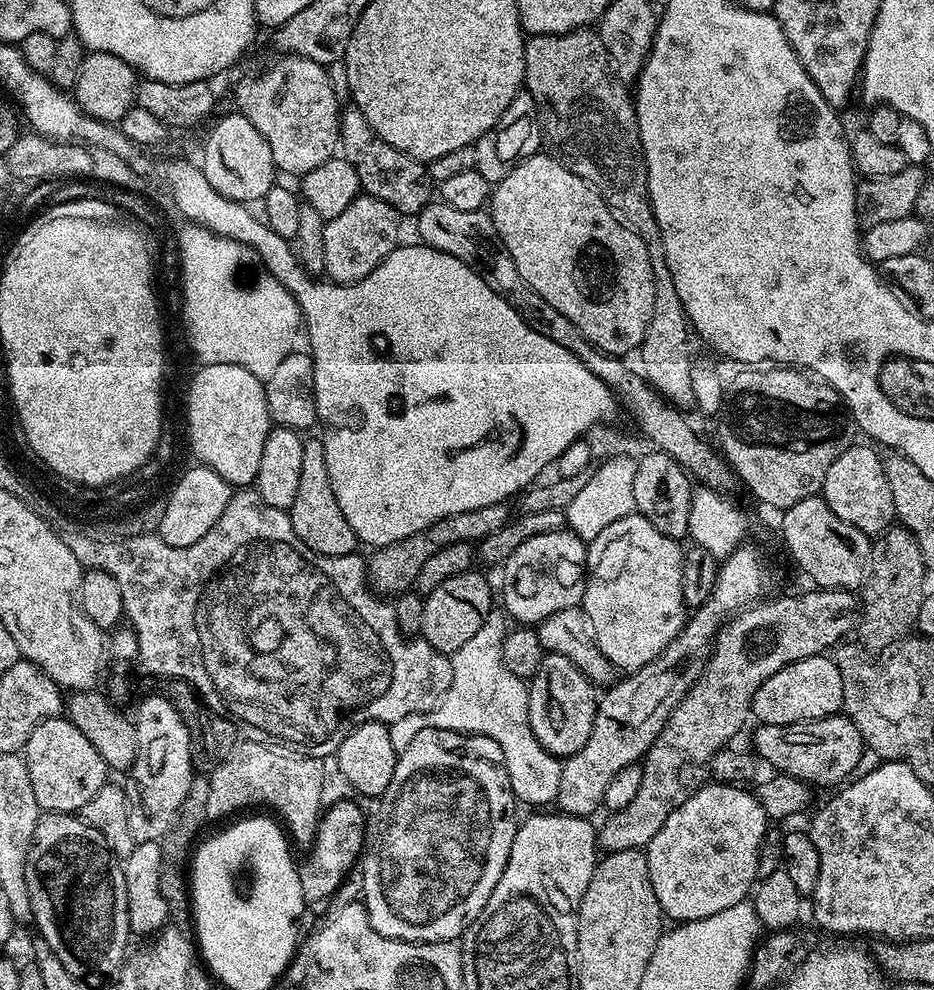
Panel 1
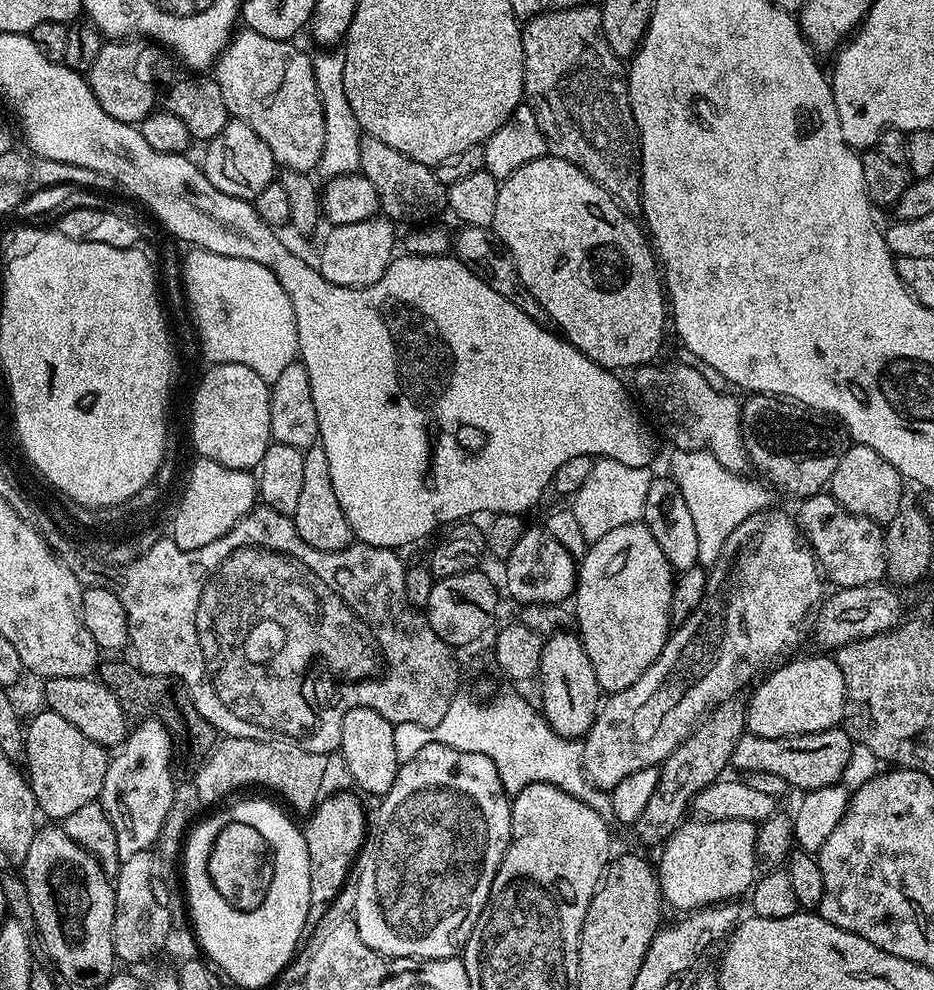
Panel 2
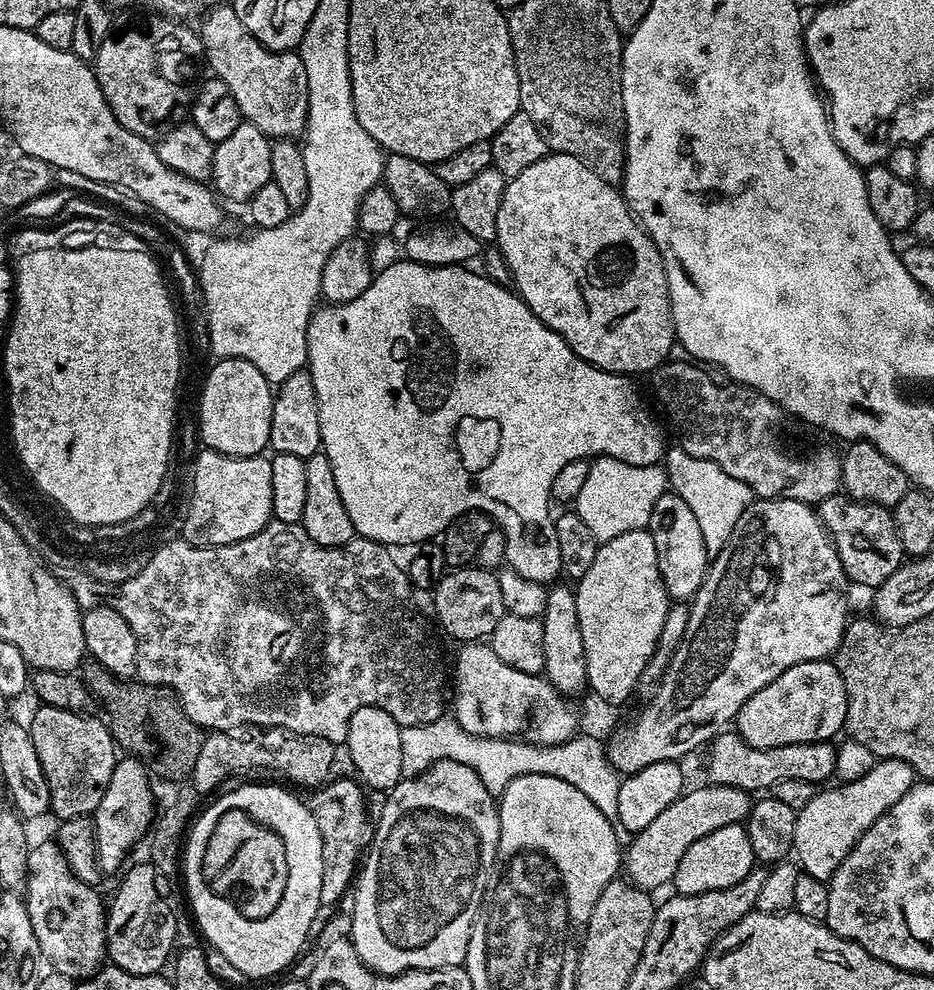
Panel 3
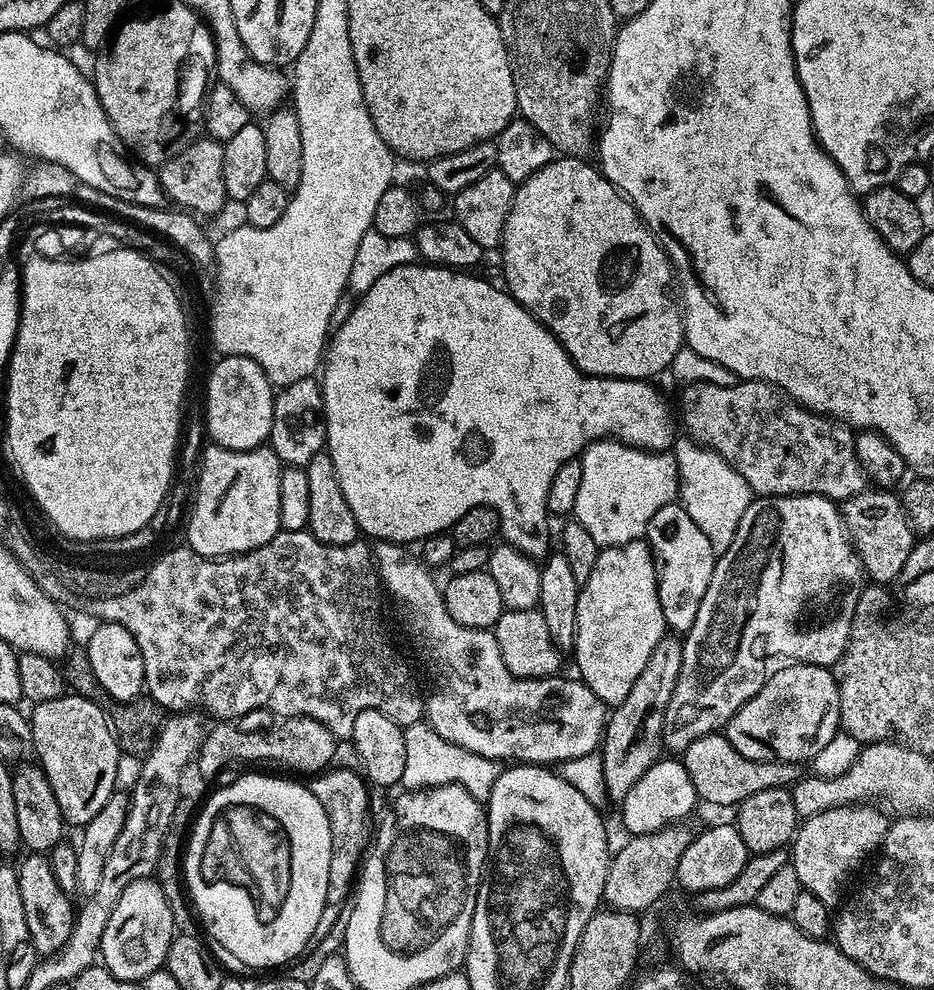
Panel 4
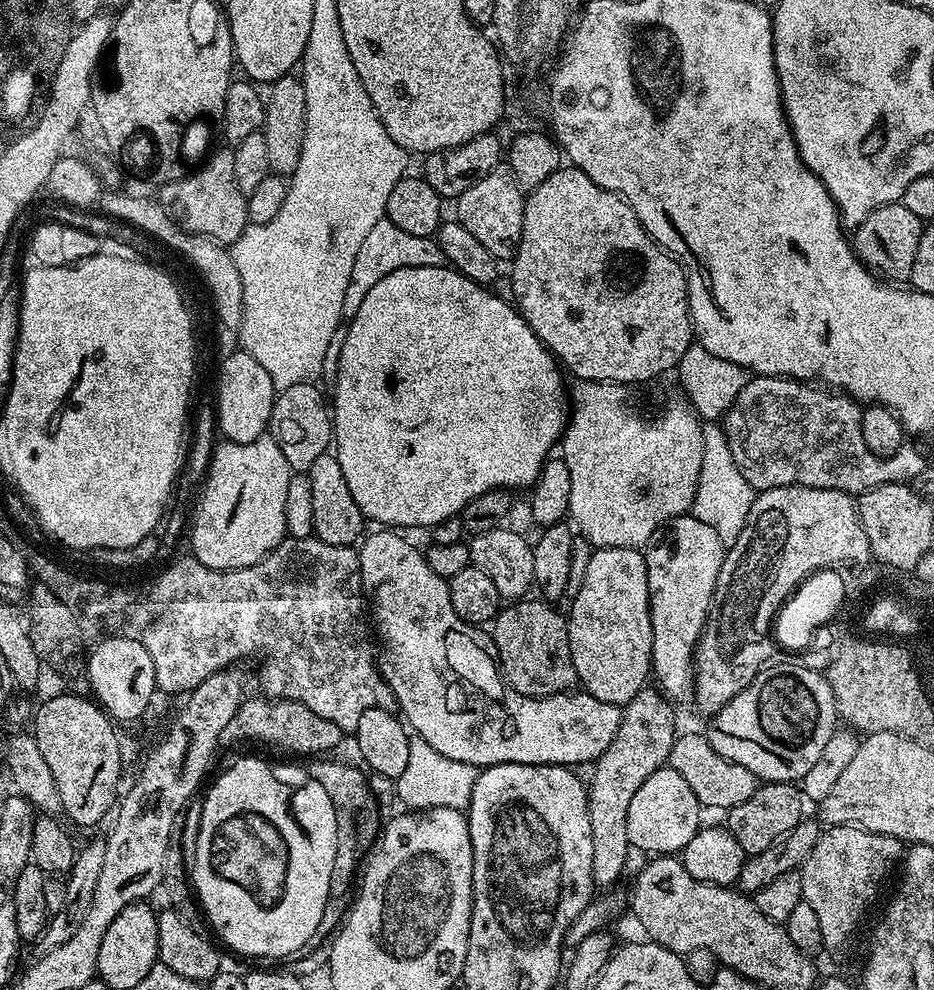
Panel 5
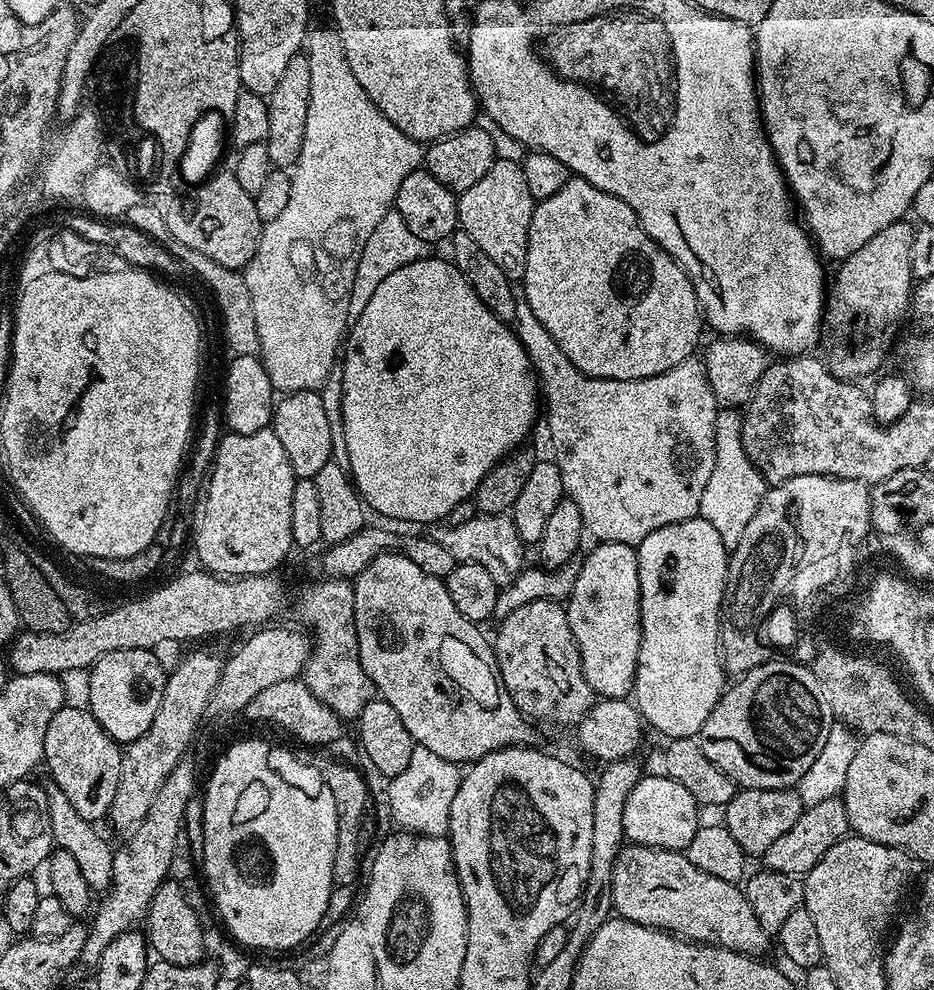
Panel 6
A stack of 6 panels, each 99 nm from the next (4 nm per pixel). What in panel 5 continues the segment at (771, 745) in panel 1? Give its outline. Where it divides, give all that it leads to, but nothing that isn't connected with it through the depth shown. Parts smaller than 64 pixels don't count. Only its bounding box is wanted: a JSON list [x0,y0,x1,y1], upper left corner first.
[667,731,758,810]

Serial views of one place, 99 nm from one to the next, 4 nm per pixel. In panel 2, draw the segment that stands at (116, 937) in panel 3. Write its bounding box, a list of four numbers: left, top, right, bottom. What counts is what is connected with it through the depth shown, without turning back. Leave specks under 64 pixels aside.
[114,851,174,964]

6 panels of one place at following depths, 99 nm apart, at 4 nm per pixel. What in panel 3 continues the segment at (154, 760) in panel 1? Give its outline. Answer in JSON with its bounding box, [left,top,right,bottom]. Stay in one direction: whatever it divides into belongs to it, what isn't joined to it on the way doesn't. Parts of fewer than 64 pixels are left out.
[94,758,158,874]

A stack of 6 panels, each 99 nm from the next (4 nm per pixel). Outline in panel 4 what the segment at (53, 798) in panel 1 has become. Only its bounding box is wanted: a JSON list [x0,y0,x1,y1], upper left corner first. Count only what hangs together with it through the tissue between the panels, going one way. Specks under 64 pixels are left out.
[30,694,122,825]

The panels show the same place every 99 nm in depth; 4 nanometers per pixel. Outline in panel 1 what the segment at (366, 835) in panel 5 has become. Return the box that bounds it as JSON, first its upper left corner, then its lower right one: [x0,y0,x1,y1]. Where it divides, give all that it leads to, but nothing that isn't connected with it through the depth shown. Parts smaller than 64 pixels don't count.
[299,800,366,905]

